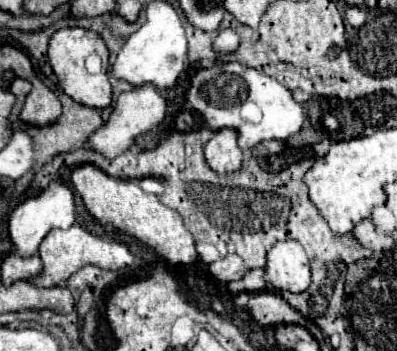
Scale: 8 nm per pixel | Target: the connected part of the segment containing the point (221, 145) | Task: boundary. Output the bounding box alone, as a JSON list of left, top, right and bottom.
[204,130,242,174]

